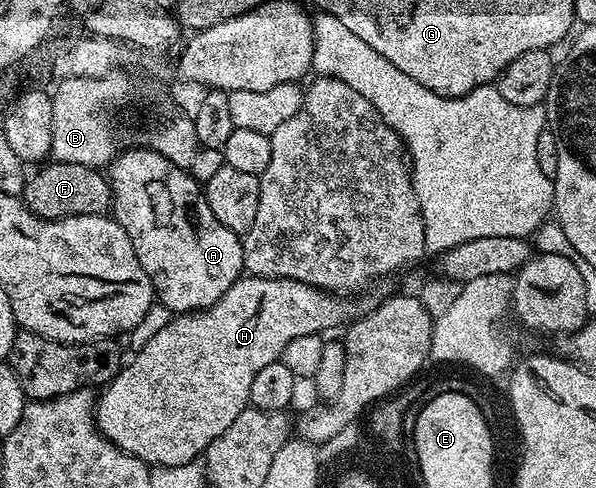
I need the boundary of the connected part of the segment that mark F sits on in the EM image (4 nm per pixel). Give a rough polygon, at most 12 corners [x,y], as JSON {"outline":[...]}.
{"outline":[[48,162],[22,199],[44,220],[102,216],[112,185],[99,168]]}

